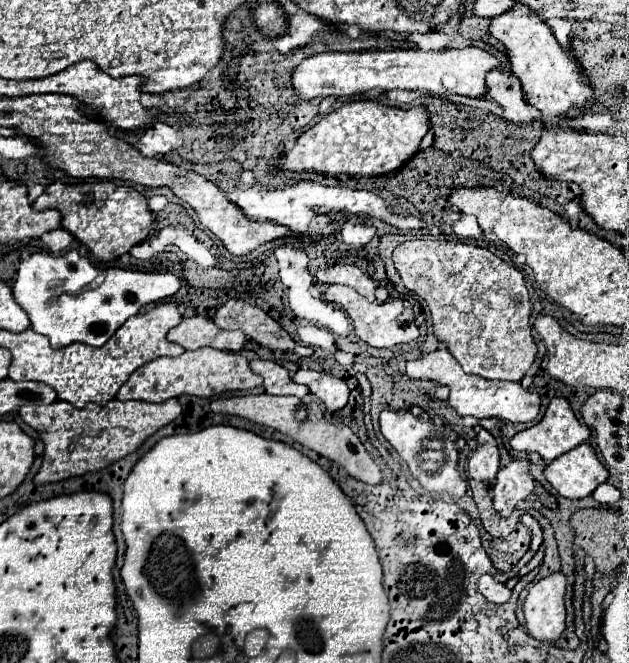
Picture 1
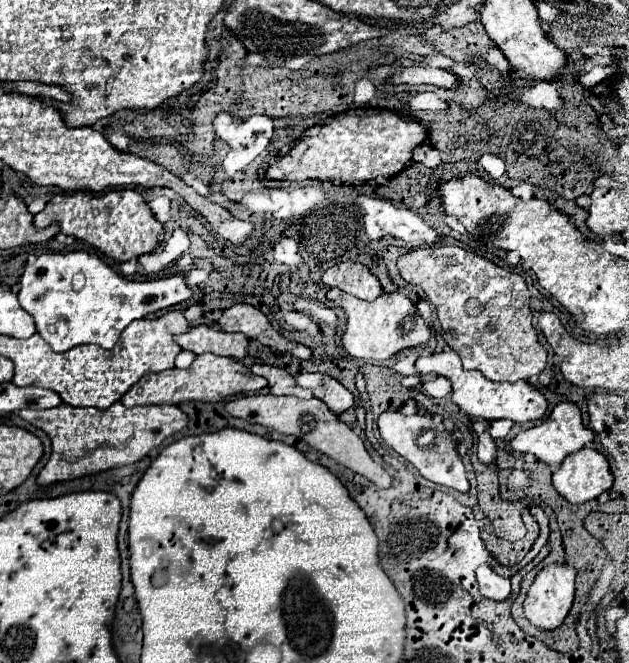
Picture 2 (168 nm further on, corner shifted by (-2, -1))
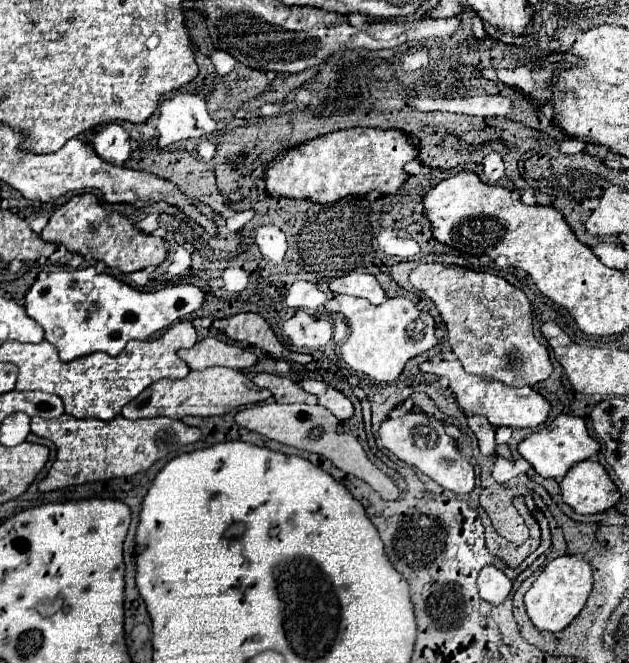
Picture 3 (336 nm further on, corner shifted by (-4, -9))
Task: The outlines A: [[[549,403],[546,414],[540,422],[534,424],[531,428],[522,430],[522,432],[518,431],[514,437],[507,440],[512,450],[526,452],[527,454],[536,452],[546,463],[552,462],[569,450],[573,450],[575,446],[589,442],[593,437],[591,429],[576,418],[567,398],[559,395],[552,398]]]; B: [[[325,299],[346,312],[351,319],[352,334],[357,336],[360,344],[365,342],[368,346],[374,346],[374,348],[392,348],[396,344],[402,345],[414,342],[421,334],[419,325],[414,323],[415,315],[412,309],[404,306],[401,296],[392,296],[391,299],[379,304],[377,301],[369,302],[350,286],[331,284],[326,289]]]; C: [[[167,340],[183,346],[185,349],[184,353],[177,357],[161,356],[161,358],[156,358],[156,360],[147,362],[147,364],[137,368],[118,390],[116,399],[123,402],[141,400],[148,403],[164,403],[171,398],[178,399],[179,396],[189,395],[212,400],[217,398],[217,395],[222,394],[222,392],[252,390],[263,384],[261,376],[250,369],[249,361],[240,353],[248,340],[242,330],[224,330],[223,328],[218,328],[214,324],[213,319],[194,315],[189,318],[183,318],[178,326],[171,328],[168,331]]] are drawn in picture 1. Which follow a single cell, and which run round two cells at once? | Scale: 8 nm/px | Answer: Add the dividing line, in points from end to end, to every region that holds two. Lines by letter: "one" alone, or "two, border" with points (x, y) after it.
A: one
B: one
C: two, border (185, 351), (208, 346), (239, 353)

